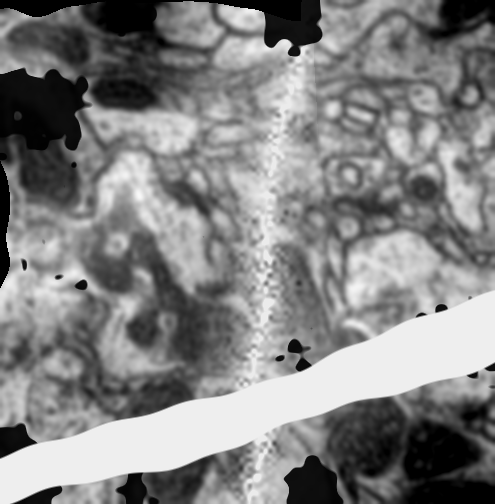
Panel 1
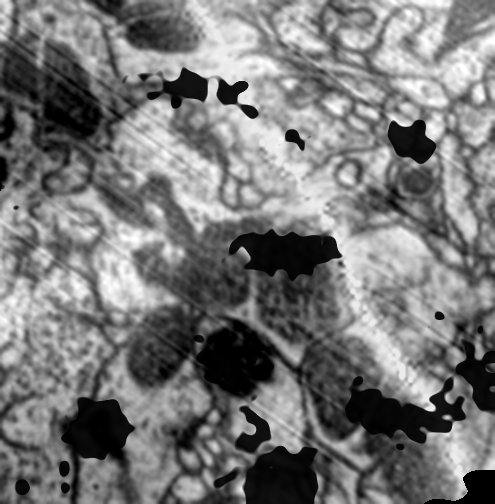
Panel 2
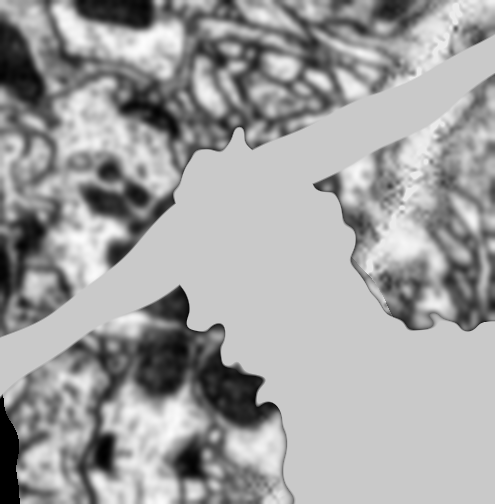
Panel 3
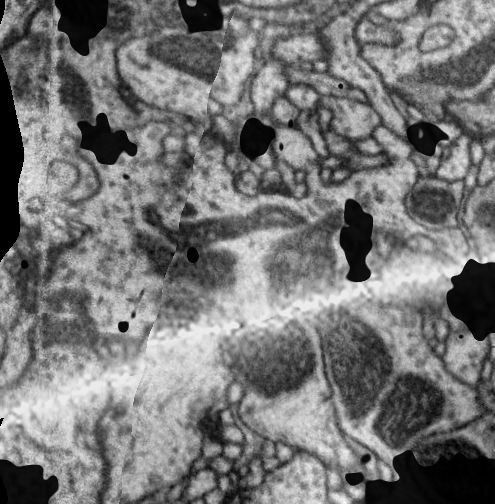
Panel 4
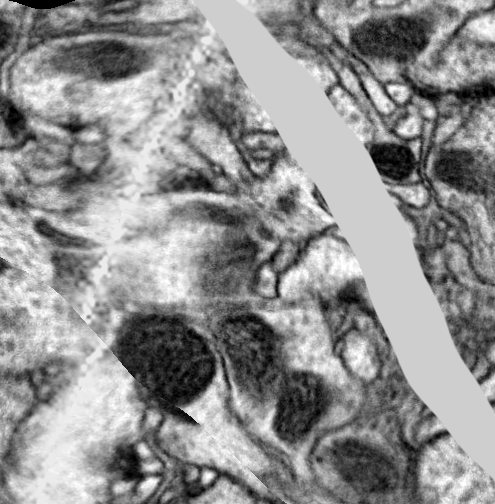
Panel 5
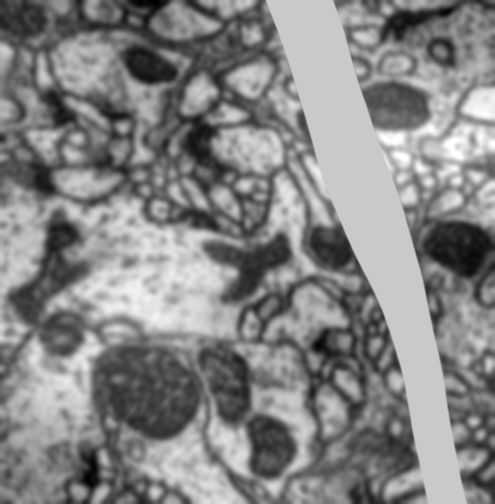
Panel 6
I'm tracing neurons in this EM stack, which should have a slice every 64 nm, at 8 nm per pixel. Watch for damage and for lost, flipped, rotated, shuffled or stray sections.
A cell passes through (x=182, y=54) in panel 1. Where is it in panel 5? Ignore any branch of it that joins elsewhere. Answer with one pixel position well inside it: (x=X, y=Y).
(x=64, y=17)

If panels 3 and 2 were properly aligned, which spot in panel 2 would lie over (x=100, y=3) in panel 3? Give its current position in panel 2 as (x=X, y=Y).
(x=157, y=30)

